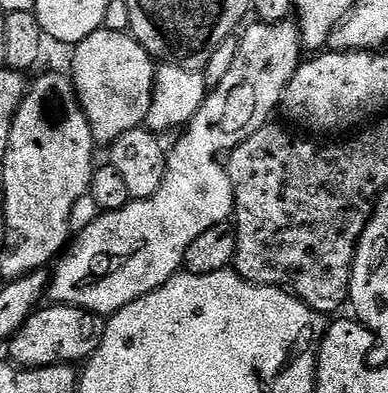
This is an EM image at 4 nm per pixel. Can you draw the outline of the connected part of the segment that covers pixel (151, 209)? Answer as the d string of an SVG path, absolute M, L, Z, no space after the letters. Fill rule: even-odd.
M187 123L183 133L176 141L175 148L166 152L167 165L163 168L163 180L152 195L147 199L131 199L115 211L102 212L98 216L100 219L93 220L80 235L78 232L74 236L73 242L54 264L55 275L53 271L49 279L45 295L52 304L68 303L94 312L96 316L110 317L134 299L139 299L148 291L155 291L165 281L172 279L180 270L189 245L193 245L193 241L197 241L205 229L226 224L232 218L235 198L231 182L224 164L215 160L218 151L223 153L228 150L227 135L232 135L231 131L215 127L215 123L207 123L207 127L199 127L199 131L195 131L195 127Z

